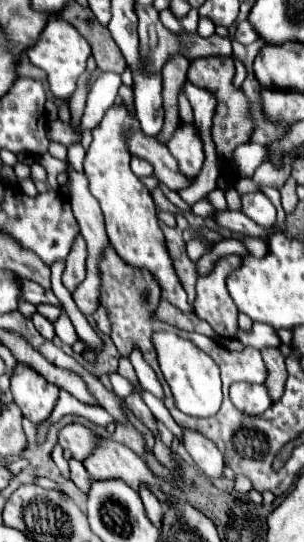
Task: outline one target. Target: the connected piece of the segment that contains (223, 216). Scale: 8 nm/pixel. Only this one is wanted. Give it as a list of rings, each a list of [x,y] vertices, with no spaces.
[[[217,209],[213,213],[213,221],[219,225],[219,227],[225,227],[233,233],[245,233],[249,237],[265,237],[269,233],[275,233],[275,229],[263,229],[259,225],[255,225],[249,217],[245,217],[241,211],[231,211],[231,209]]]

